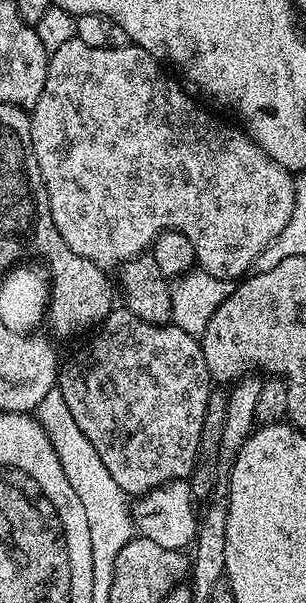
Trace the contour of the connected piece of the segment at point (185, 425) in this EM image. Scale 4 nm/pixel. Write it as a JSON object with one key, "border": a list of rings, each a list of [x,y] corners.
{"border":[[[125,306],[112,308],[95,334],[88,348],[81,349],[68,364],[66,361],[57,384],[81,434],[89,438],[105,462],[105,470],[128,497],[138,498],[162,484],[187,480],[195,470],[201,422],[205,422],[205,406],[213,391],[202,343],[175,324],[141,322]]]}

